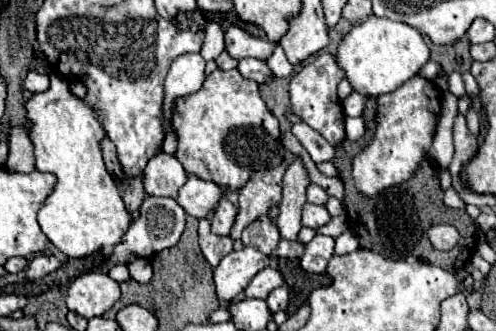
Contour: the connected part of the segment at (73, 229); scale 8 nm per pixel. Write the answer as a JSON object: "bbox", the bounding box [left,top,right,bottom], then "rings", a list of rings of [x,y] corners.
{"bbox":[25,73,133,259],"rings":[[[51,73],[51,87],[43,93],[35,93],[25,107],[33,123],[31,141],[37,159],[35,167],[39,171],[51,171],[57,177],[55,191],[39,211],[39,225],[47,239],[73,259],[85,259],[103,247],[121,243],[133,217],[121,201],[119,187],[115,187],[115,181],[105,169],[99,145],[105,129],[95,111],[71,93],[69,83],[57,73]]]}

